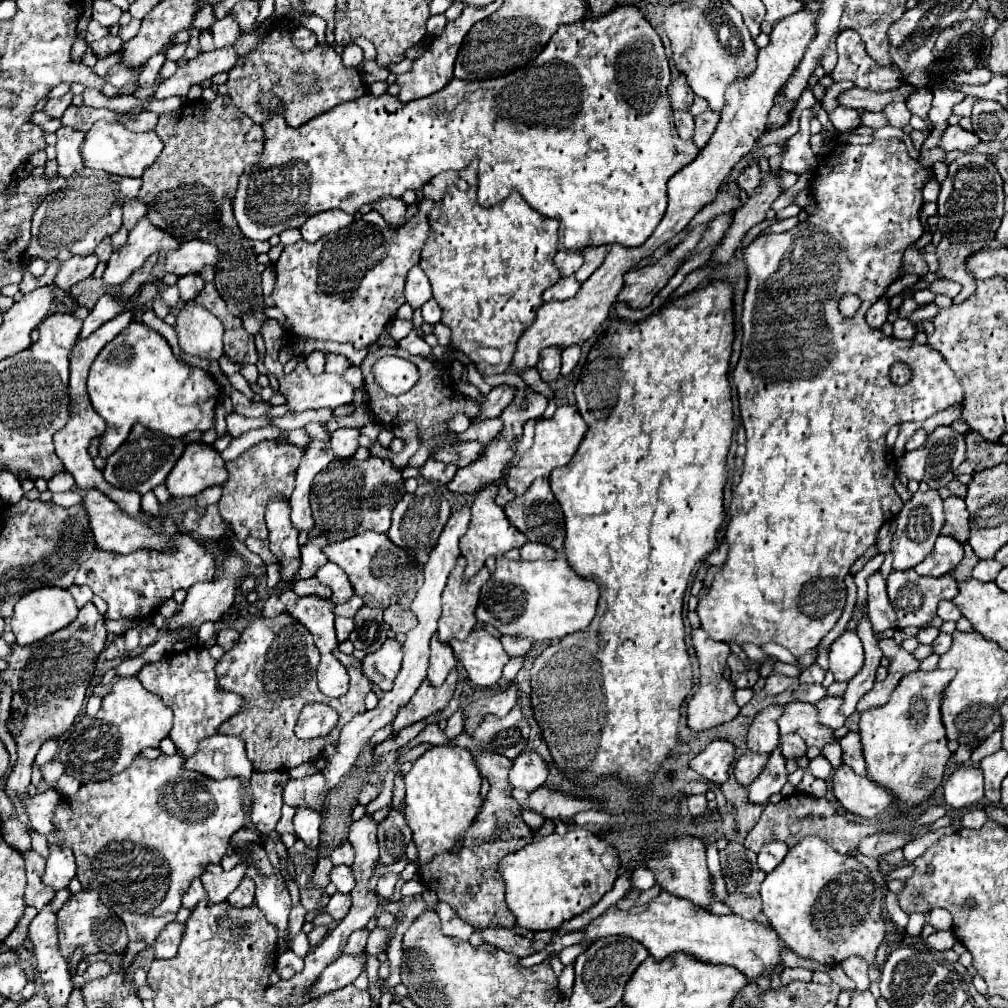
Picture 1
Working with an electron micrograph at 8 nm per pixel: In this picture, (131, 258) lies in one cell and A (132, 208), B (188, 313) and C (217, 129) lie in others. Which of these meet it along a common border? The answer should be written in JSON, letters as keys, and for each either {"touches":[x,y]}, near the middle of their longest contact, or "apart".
{"A":{"touches":[136,223]},"B":"apart","C":{"touches":[162,230]}}

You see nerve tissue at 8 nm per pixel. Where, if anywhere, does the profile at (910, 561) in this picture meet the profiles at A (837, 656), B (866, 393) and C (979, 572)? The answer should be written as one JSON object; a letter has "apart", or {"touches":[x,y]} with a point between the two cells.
{"A":"apart","B":{"touches":[899,511]},"C":"apart"}

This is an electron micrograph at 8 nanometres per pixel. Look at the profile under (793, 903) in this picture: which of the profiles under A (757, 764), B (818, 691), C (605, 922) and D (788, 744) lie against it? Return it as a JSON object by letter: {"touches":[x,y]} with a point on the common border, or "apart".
{"A":"apart","B":"apart","C":{"touches":[777,935]},"D":"apart"}

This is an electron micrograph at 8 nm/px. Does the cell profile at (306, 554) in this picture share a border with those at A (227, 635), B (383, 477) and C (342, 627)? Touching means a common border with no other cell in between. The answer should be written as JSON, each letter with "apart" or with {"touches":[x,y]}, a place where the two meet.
{"A":"apart","B":{"touches":[321,535]},"C":"apart"}

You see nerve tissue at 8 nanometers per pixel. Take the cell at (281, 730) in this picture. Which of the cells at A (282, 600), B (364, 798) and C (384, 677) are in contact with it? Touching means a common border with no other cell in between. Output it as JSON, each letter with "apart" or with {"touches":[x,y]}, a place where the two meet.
{"A":{"touches":[299,623]},"B":"apart","C":{"touches":[364,673]}}

